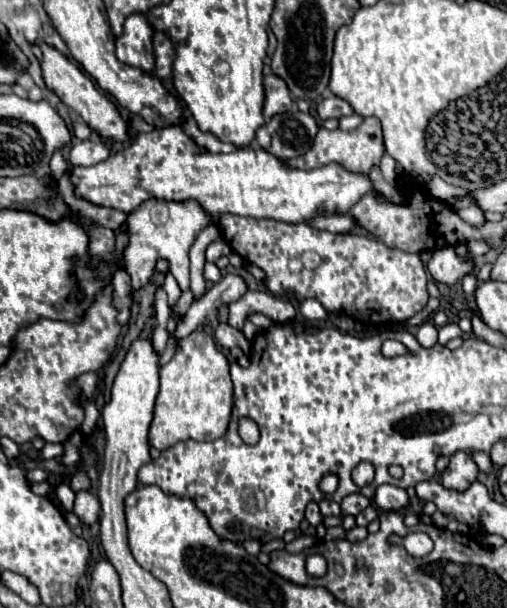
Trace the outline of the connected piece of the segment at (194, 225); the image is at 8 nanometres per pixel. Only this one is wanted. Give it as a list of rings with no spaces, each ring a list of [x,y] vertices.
[[[148,200],[134,214],[128,216],[130,224],[130,244],[124,252],[124,264],[132,278],[132,288],[138,290],[142,284],[148,284],[154,272],[154,264],[161,256],[168,256],[173,267],[173,276],[180,284],[180,290],[190,290],[190,260],[188,250],[198,236],[198,232],[208,226],[212,220],[202,212],[196,202],[166,202],[166,200]]]

